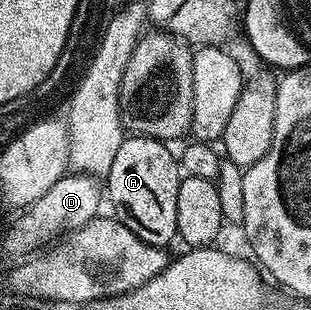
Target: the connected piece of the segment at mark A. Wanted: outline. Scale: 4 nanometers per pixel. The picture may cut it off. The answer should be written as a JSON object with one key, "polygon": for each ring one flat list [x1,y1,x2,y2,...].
{"polygon":[[139,136,125,137,122,148,114,155,114,164,110,164,110,172,106,176,106,198,112,201,115,217,121,224,134,232,150,245,167,247,171,238,177,237,176,221,178,220,178,188,182,171,177,155,172,154,173,147,158,138,142,138]]}

